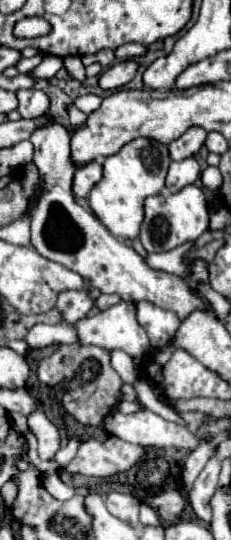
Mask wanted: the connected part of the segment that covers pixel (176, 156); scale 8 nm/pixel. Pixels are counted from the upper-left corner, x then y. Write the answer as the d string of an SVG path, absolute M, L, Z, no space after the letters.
M190 127L182 137L174 139L172 143L168 143L172 161L182 161L182 159L186 159L186 157L196 155L198 149L204 145L206 135L208 135L208 133L206 133L202 127Z

